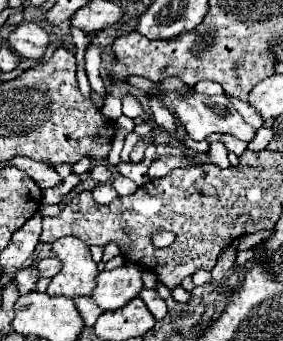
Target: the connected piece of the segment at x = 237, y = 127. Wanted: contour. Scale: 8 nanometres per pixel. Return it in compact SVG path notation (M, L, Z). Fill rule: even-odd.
M190 89L190 93L178 93L178 91L164 91L164 93L156 93L154 95L162 107L166 107L172 115L176 115L182 123L182 129L196 141L212 135L212 133L230 133L234 137L238 137L240 141L252 141L254 137L254 129L244 123L244 119L236 113L236 109L232 107L232 103L228 101L226 95L202 95L196 93L194 89Z

